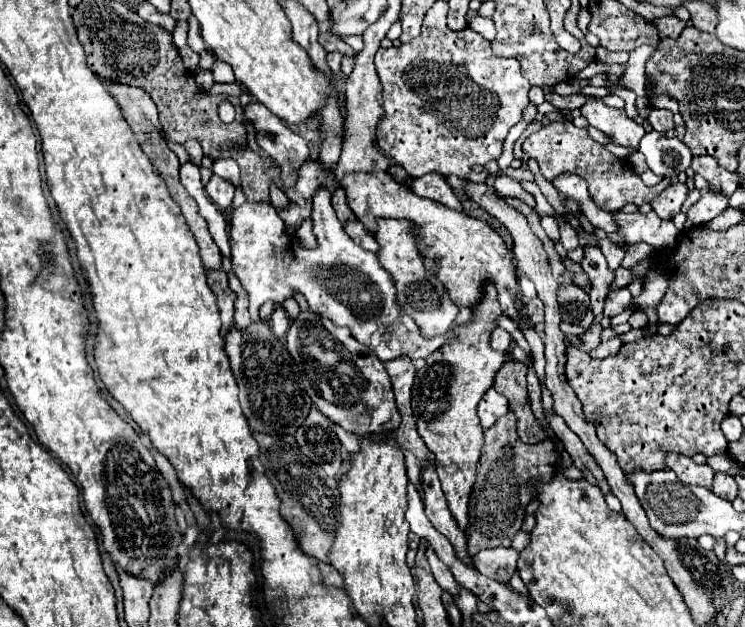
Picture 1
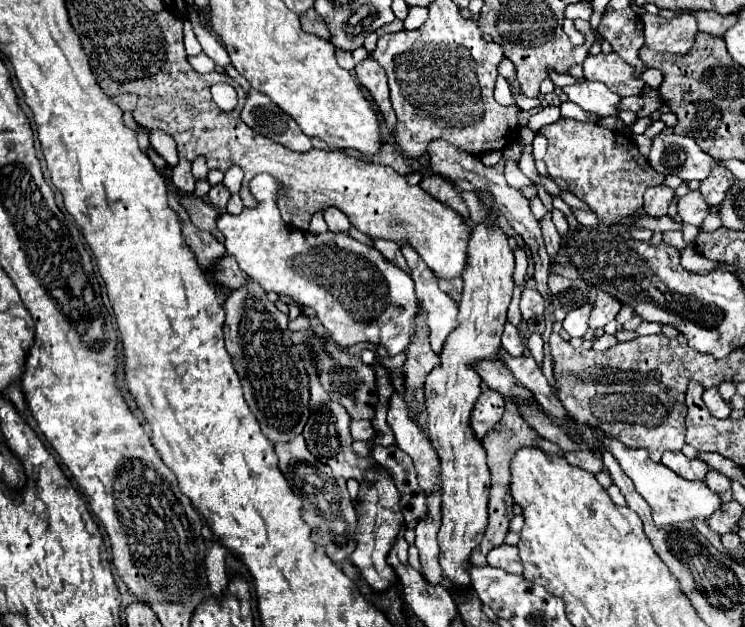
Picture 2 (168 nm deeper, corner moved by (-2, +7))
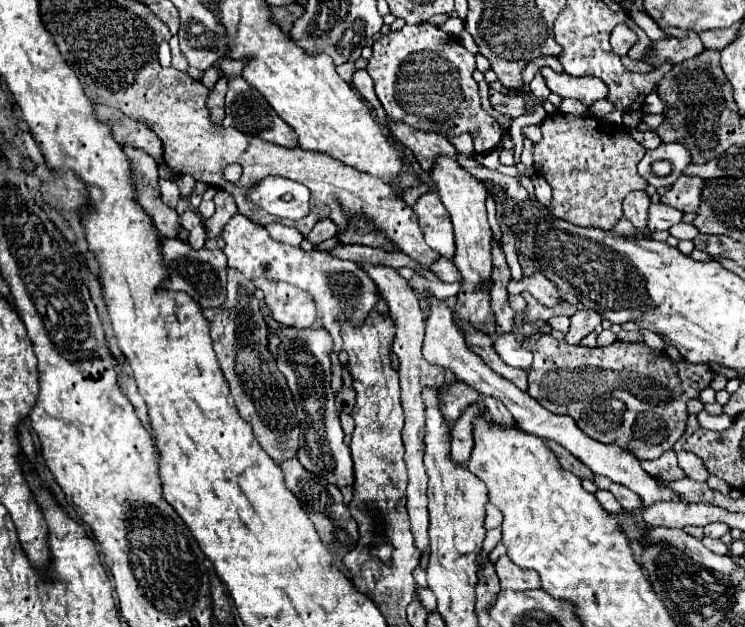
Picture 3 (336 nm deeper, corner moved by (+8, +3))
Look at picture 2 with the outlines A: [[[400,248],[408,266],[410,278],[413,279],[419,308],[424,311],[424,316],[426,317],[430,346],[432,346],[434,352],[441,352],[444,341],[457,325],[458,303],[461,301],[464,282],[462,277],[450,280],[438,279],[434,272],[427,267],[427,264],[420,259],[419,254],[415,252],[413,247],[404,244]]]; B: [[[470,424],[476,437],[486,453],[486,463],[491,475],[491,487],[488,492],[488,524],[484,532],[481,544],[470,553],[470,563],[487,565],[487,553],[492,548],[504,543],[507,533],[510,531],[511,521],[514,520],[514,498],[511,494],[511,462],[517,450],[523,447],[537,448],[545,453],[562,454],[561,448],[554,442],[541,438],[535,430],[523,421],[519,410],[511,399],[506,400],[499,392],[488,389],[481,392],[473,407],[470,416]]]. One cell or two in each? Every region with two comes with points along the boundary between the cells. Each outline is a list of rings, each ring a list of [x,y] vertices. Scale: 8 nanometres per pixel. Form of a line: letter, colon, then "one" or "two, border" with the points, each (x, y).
A: two, border (438, 279), (438, 286), (457, 303)
B: two, border (507, 400), (504, 403), (502, 415), (480, 441)

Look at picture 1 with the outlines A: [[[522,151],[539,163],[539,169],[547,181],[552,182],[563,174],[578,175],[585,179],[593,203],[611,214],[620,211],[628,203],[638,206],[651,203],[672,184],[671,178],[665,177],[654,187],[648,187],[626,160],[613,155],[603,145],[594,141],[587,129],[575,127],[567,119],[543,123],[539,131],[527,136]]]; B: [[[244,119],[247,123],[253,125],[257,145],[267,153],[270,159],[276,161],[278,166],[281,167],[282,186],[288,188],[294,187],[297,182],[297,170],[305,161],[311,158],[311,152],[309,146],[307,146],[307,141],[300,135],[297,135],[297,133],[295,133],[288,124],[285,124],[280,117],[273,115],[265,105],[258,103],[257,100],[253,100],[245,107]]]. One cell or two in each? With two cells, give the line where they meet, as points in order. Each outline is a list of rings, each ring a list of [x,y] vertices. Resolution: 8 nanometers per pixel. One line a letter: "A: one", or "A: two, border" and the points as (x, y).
A: one
B: one

